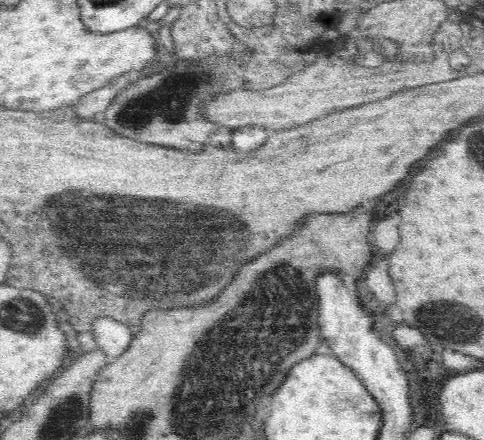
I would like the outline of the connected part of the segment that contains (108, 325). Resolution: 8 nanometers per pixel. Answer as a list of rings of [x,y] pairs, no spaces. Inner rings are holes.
[[[102,317],[98,318],[98,321],[94,319],[90,331],[93,333],[98,347],[106,355],[112,355],[112,357],[122,355],[132,341],[130,329],[126,325],[120,325],[114,319]]]

